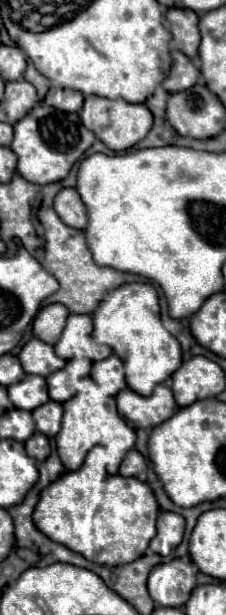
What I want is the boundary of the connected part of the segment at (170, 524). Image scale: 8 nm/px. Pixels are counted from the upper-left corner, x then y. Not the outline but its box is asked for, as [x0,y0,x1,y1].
[151,511,185,555]

